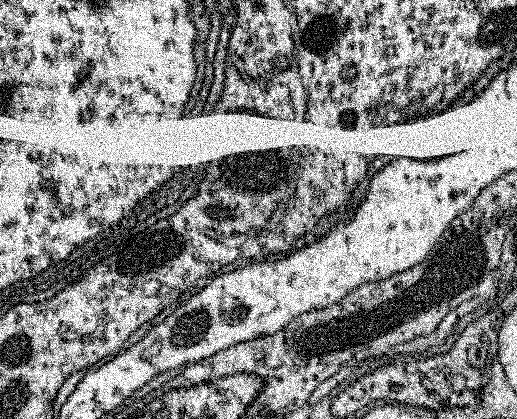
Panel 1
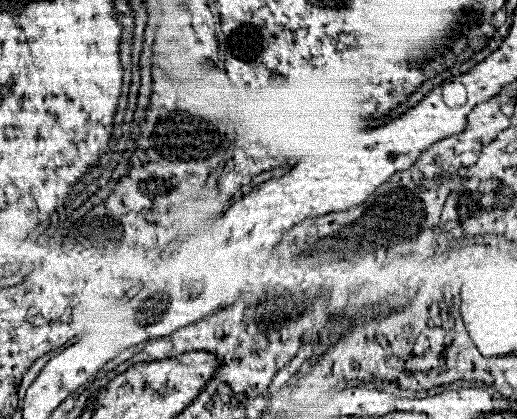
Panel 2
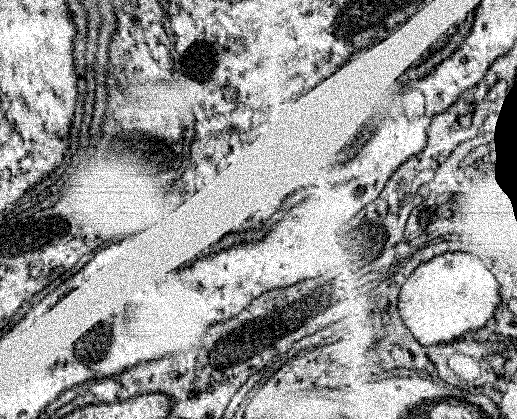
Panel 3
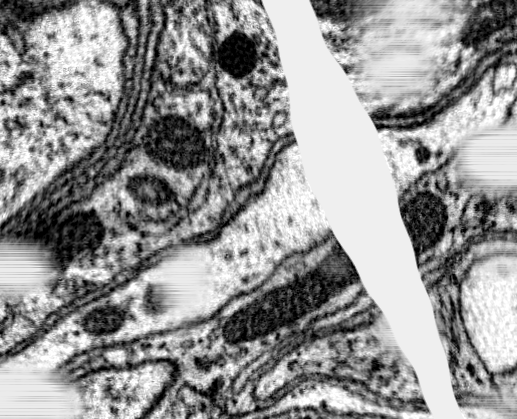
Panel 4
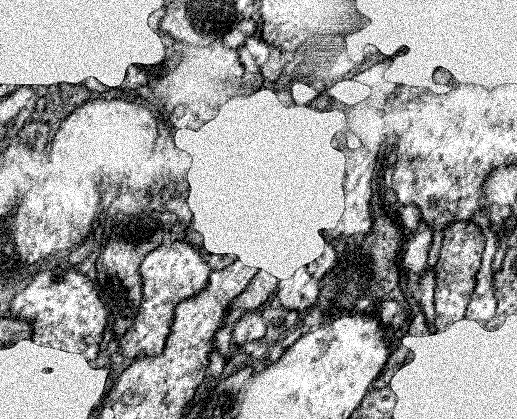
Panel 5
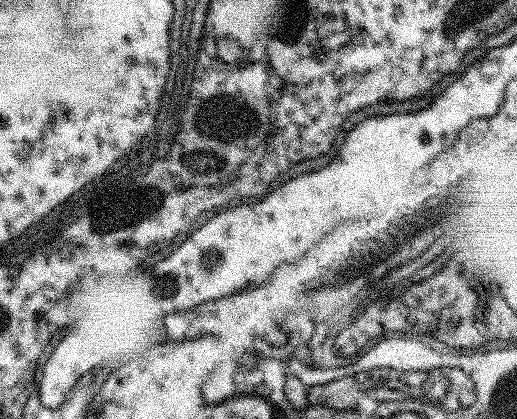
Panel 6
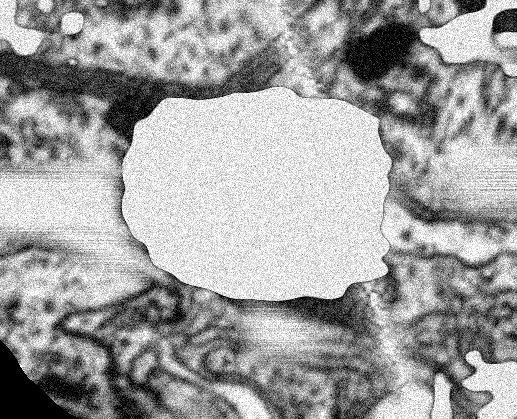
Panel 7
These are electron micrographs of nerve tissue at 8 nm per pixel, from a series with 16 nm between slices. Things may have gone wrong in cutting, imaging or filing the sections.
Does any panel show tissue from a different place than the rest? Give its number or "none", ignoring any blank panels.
5

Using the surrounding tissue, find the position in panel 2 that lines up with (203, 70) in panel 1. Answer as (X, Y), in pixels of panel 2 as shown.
(128, 73)

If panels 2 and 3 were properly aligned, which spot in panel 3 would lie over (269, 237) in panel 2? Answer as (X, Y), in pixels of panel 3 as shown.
(240, 298)

